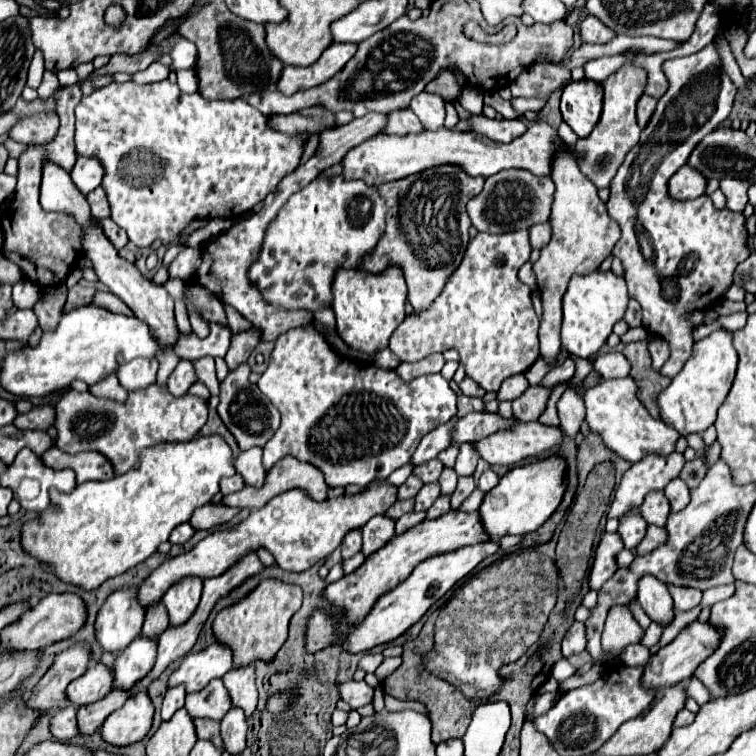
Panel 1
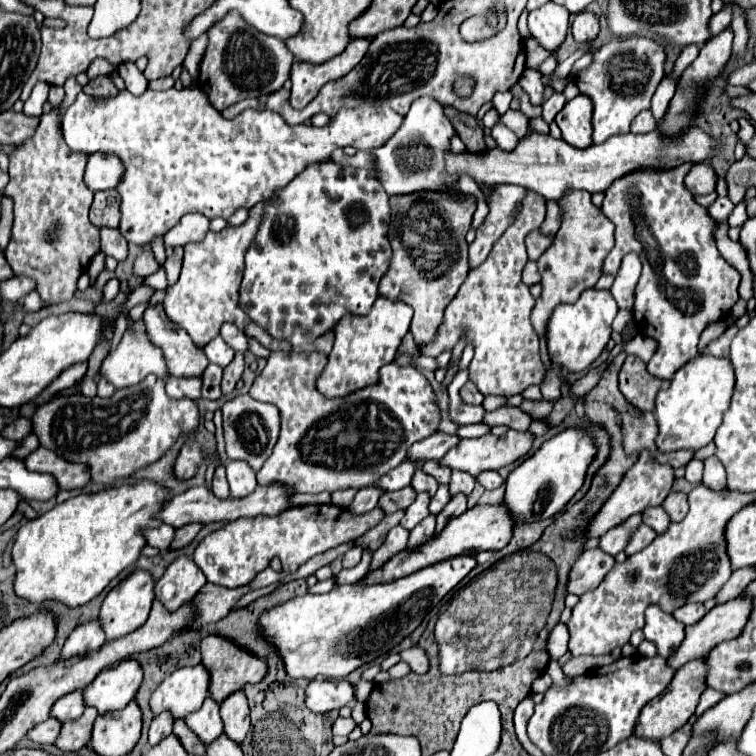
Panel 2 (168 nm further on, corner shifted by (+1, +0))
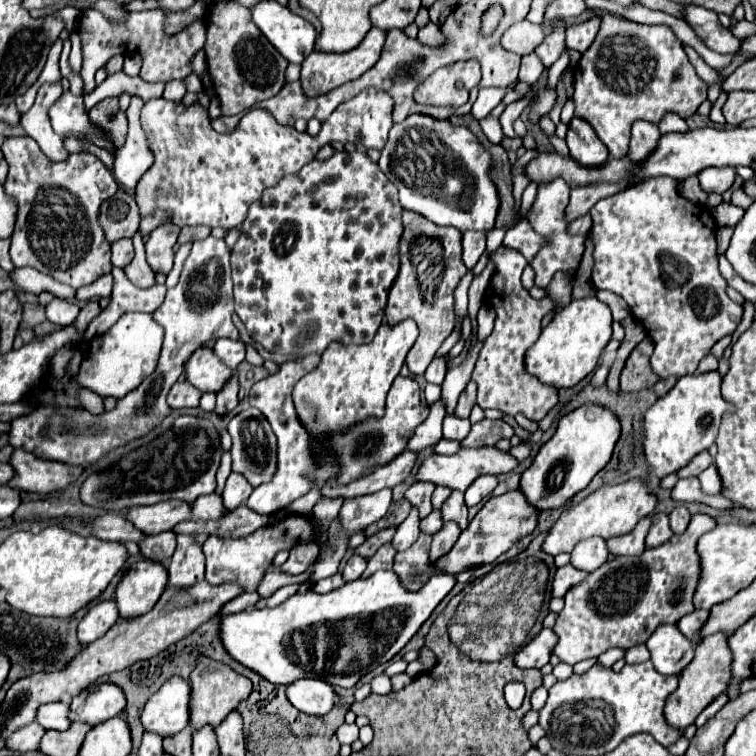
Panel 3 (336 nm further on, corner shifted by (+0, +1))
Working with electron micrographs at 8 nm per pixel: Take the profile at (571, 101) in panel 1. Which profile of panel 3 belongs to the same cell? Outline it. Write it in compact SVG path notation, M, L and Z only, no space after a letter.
M577 117L569 121L565 141L569 145L571 157L575 157L575 161L585 167L603 165L609 157L607 147L599 141L599 137L595 137L595 131L591 129L591 125L587 125L587 121L579 121Z

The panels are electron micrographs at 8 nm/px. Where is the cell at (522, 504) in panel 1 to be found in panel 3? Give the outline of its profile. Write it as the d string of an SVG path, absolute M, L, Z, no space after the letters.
M583 405L571 411L569 415L561 417L555 435L539 449L533 463L523 471L519 491L537 511L563 507L607 465L617 439L619 421L613 411L599 405Z

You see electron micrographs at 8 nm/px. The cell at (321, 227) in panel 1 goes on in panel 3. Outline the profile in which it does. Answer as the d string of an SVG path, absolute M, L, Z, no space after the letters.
M355 149L355 151L339 151L327 161L311 161L307 163L299 173L293 177L283 177L279 185L267 189L255 205L251 205L247 219L241 225L241 235L231 251L231 267L233 267L233 283L235 283L235 313L245 323L249 335L253 341L261 343L267 351L277 353L297 353L297 355L309 355L309 353L323 353L331 341L341 341L345 345L349 343L369 343L379 325L383 323L383 309L387 305L387 291L397 277L399 271L399 237L403 233L401 225L401 211L397 199L397 189L391 185L391 181L385 177L385 173L379 169L377 163L369 161L369 157Z

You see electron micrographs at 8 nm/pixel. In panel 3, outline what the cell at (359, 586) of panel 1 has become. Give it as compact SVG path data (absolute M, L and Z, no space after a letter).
M509 491L501 497L491 497L479 509L479 513L469 521L467 529L461 531L451 553L447 553L447 557L437 559L435 563L429 563L429 569L439 569L445 573L461 573L465 569L491 563L499 555L509 551L521 537L533 533L533 529L537 525L537 515L539 515L539 511L535 511L531 505L527 505L521 491Z

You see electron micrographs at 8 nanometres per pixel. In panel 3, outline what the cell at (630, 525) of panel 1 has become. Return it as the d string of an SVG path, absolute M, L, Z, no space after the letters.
M591 537L581 541L573 551L571 551L571 565L583 571L595 571L607 561L607 539L603 537Z

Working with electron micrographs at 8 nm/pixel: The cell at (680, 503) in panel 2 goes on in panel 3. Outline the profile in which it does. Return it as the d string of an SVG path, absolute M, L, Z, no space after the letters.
M675 507L671 513L669 513L669 519L671 519L671 529L673 533L683 533L689 525L689 519L691 519L691 513L687 507Z

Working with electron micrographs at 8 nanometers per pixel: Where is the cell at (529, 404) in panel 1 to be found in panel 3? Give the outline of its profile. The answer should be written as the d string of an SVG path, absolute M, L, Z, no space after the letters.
M483 419L471 427L471 433L461 441L461 447L483 447L495 445L501 437L513 437L515 431L503 419Z

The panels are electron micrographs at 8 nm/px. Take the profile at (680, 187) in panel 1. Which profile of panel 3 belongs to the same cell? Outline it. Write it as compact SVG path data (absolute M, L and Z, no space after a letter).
M707 167L703 173L699 173L699 183L707 193L725 193L733 181L735 181L735 169L733 167Z

